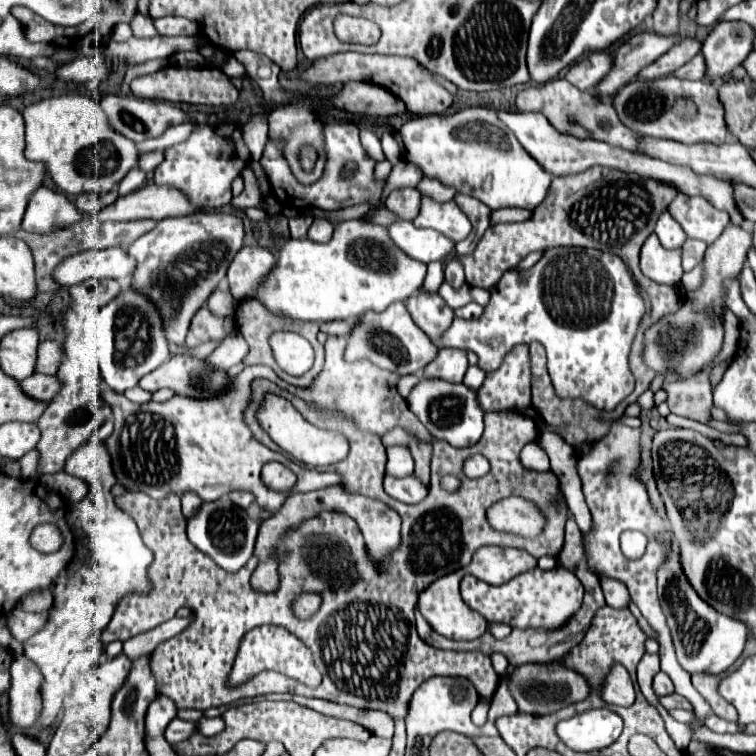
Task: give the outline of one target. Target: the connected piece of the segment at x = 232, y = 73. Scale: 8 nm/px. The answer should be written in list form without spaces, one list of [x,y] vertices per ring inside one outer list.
[[[227,55],[227,57],[225,57],[221,69],[223,69],[223,73],[225,73],[227,77],[241,77],[241,75],[245,73],[243,65],[241,65],[233,55]]]

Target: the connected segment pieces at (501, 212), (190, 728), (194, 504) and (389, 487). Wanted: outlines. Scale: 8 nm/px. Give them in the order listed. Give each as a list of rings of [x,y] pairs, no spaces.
[[[497,209],[491,213],[491,225],[509,223],[509,221],[525,221],[531,217],[531,211],[525,209]]]
[[[176,717],[166,727],[165,739],[171,745],[175,745],[175,743],[181,743],[181,741],[189,739],[193,733],[197,733],[197,723]]]
[[[187,493],[185,497],[181,497],[181,505],[183,505],[183,515],[185,519],[191,519],[197,515],[201,501],[197,501],[197,497],[193,497],[193,493]]]
[[[385,475],[385,491],[387,495],[403,503],[419,503],[427,495],[427,487],[415,475],[407,475],[407,477]]]

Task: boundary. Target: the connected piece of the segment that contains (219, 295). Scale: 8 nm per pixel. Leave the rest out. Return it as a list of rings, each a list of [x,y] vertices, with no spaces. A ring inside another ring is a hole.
[[[215,289],[213,295],[207,299],[207,309],[215,315],[215,317],[227,317],[227,315],[233,315],[235,313],[235,299],[229,295],[229,291],[221,291],[221,289]]]

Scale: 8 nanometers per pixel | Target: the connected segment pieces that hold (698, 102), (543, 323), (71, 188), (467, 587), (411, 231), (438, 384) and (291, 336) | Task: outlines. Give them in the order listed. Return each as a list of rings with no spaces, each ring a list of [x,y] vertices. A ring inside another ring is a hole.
[[[671,75],[657,81],[635,79],[617,91],[613,105],[621,121],[633,129],[639,129],[639,133],[643,135],[673,139],[683,145],[721,145],[727,141],[725,109],[719,99],[717,87],[709,81],[687,81]]]
[[[553,247],[541,257],[539,269],[507,271],[491,289],[491,301],[479,321],[455,319],[453,325],[437,341],[433,341],[433,345],[437,349],[455,347],[473,351],[485,371],[497,371],[513,347],[539,341],[547,351],[547,369],[557,397],[583,397],[599,409],[613,409],[635,387],[635,377],[629,369],[627,357],[643,315],[645,301],[639,295],[629,269],[617,255],[603,253],[599,249]]]
[[[61,95],[27,105],[21,111],[25,119],[27,149],[25,157],[43,161],[53,183],[71,195],[107,193],[139,161],[139,149],[125,135],[117,133],[103,113],[99,101],[87,95]]]
[[[563,565],[543,571],[539,567],[529,569],[509,583],[489,585],[473,575],[465,575],[461,581],[461,597],[463,601],[477,613],[481,613],[489,623],[507,623],[511,627],[545,627],[557,629],[563,625],[579,607],[583,597],[583,585],[577,581],[577,575]]]
[[[399,221],[389,227],[391,241],[405,251],[407,257],[413,257],[421,263],[441,261],[453,251],[453,243],[441,233],[433,233],[431,229],[417,229],[411,221]]]
[[[421,379],[419,385],[409,393],[409,409],[417,415],[417,419],[427,427],[427,431],[435,439],[443,439],[453,447],[471,447],[483,435],[483,407],[479,405],[477,391],[467,385],[449,383],[443,379]]]
[[[273,333],[271,349],[277,365],[289,375],[303,375],[313,367],[313,347],[297,333]]]

